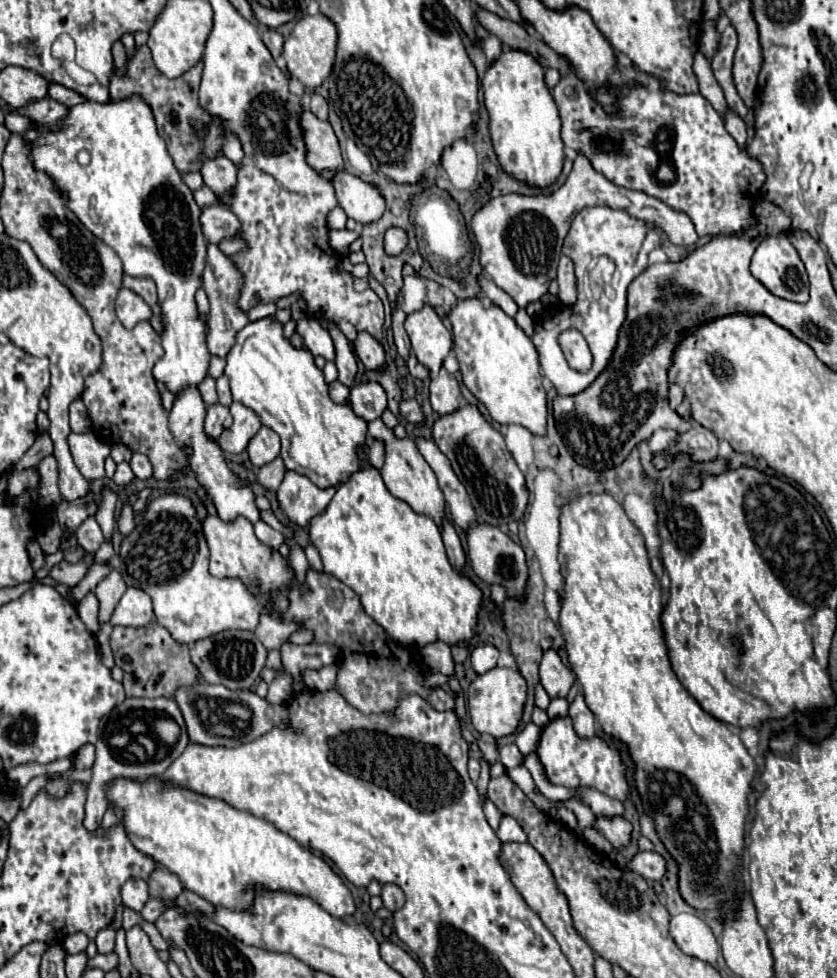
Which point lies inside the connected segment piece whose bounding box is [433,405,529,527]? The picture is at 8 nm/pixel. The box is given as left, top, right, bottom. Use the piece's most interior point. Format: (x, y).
(477, 452)

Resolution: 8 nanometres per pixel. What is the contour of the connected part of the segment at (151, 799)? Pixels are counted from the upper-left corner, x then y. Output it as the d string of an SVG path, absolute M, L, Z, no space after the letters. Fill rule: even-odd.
M153 777L143 783L131 779L117 779L109 785L107 799L115 803L115 807L121 811L121 819L125 823L131 843L145 855L157 859L161 867L177 873L185 889L201 895L215 907L247 911L253 905L255 889L261 887L267 891L287 891L295 895L305 895L337 919L347 919L355 913L351 891L347 889L343 879L321 857L317 857L309 849L303 849L295 839L281 833L265 819L233 809L221 799L203 797L189 789L163 783Z

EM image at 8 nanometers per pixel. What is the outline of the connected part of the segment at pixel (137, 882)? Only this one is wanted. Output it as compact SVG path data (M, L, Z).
M129 879L123 885L121 895L123 895L123 905L127 905L129 909L139 913L145 907L145 903L149 901L149 887L143 879Z

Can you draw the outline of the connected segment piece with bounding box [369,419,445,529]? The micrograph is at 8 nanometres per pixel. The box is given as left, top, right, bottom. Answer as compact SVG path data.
M375 419L375 421L369 423L369 433L375 439L385 443L385 465L381 469L381 475L383 475L383 481L385 481L387 489L395 497L403 499L415 513L431 517L437 523L437 527L441 529L441 523L445 519L445 497L443 497L443 491L437 485L437 477L435 477L433 469L423 459L423 455L417 451L415 441L409 439L409 437L397 439L393 435L393 431L389 427L385 427L385 423L381 419Z

